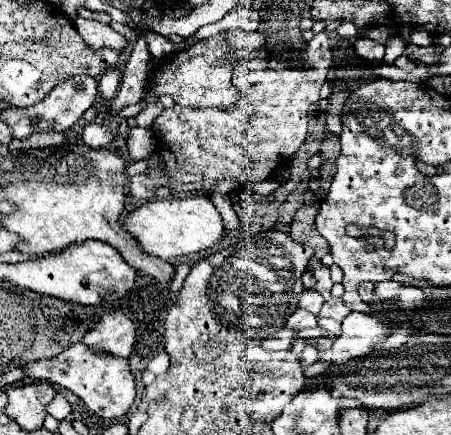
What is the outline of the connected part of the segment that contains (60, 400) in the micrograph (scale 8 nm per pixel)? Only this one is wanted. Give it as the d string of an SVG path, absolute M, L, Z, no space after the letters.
M57 395L53 399L53 403L47 405L47 413L53 415L55 419L67 419L67 417L71 417L71 405L67 403L67 399L63 395Z

